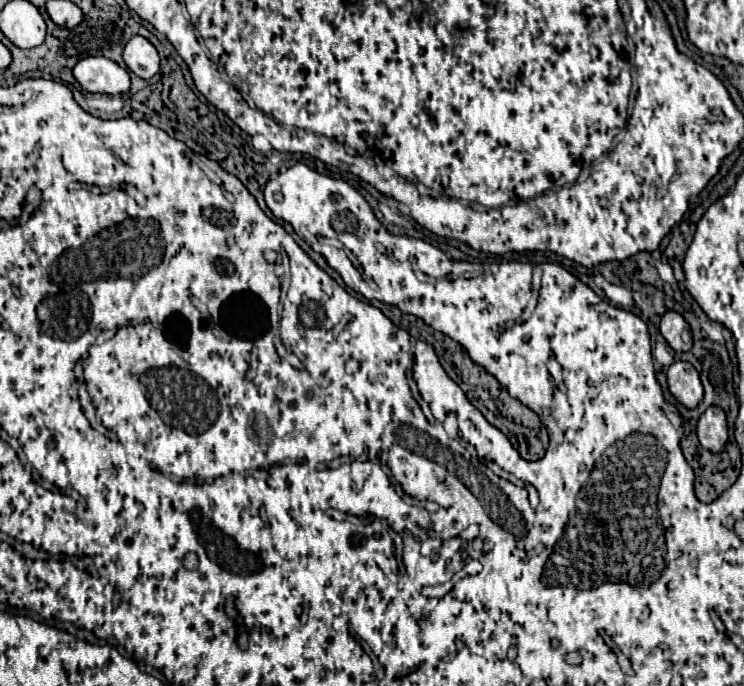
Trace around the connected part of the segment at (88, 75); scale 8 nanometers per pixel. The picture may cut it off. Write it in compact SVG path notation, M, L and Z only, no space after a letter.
M90 56L74 66L74 78L88 92L124 94L130 90L130 74L106 56Z

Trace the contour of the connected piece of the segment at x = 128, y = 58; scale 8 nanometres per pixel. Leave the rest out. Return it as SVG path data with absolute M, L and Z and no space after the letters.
M132 36L124 48L126 66L140 78L148 80L160 70L158 50L142 36Z

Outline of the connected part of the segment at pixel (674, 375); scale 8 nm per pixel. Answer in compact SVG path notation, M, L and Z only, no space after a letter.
M682 360L674 362L668 368L668 388L672 396L678 402L682 402L686 408L696 408L704 394L696 368L690 362L682 362Z

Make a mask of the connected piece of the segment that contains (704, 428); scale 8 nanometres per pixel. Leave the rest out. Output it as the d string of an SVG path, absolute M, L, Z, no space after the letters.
M718 406L706 408L706 412L698 420L698 440L710 452L722 452L728 440L726 414Z

